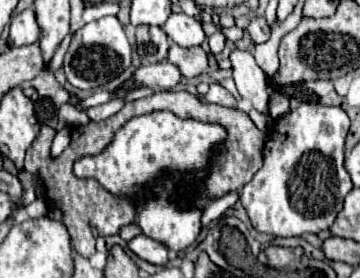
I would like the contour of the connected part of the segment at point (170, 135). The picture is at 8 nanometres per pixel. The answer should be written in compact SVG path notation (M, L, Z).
M152 112L132 118L116 134L116 140L98 156L82 158L74 164L74 174L80 178L96 178L104 188L116 196L136 200L138 224L142 234L162 242L168 250L186 250L200 234L202 210L180 210L170 196L174 182L168 174L180 174L184 180L202 180L210 166L210 154L218 142L226 138L226 130L218 124L204 124L198 120L182 120L170 112Z

